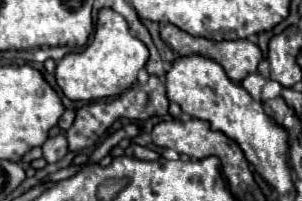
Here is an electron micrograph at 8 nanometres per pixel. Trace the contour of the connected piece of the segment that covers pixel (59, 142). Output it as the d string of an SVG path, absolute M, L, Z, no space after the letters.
M60 133L60 135L56 135L56 137L50 137L50 139L42 145L42 151L44 151L46 163L56 163L56 161L60 161L60 159L68 153L68 141L66 141L64 133Z

